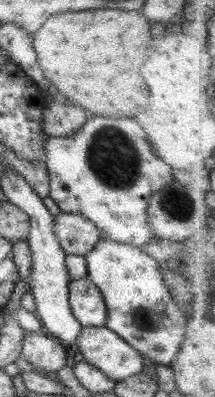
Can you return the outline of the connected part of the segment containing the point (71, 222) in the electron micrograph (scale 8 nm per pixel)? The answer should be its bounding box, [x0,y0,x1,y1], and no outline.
[54,213,102,256]

